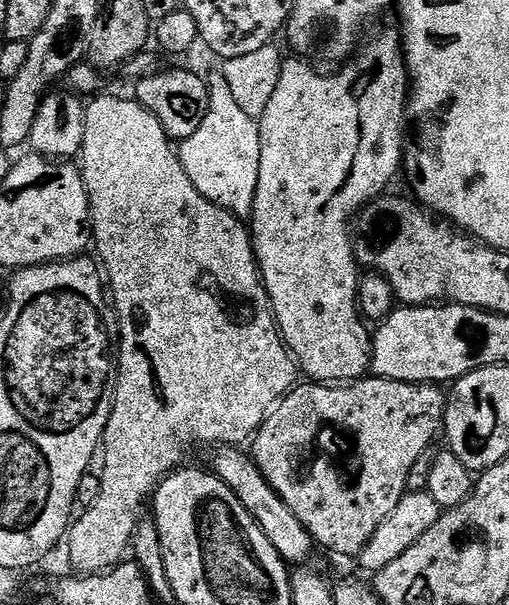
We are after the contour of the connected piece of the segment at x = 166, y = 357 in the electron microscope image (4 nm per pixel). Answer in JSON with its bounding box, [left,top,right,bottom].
[66,95,298,575]

